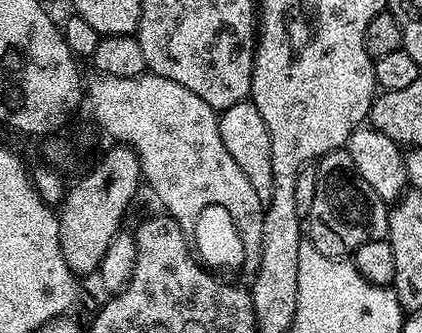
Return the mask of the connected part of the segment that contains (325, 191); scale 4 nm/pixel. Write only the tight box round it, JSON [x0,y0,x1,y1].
[306,150,389,258]

